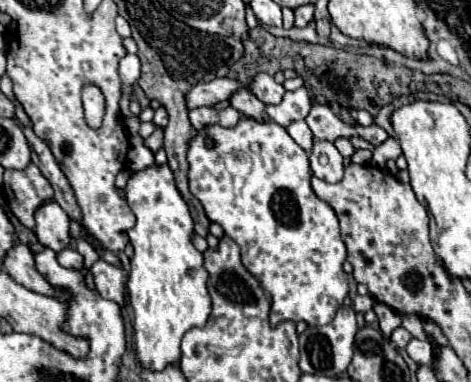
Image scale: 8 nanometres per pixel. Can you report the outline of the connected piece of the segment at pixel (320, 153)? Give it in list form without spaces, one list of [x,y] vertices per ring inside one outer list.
[[[315,139],[309,161],[315,177],[327,183],[337,183],[343,179],[343,157],[333,143]]]

